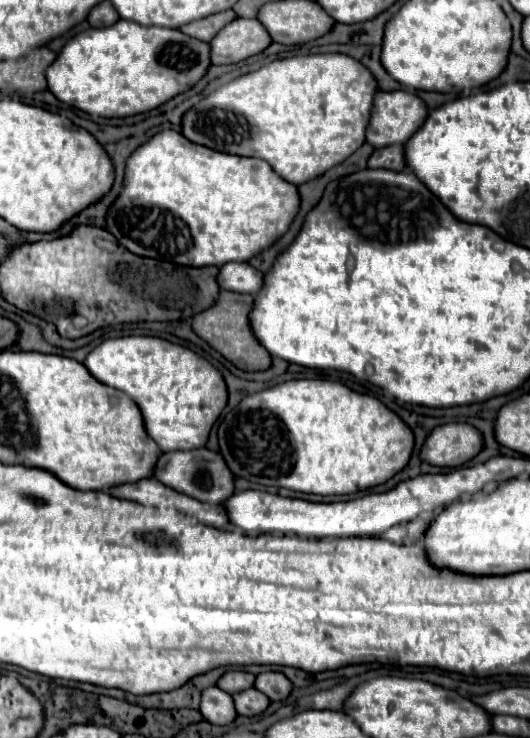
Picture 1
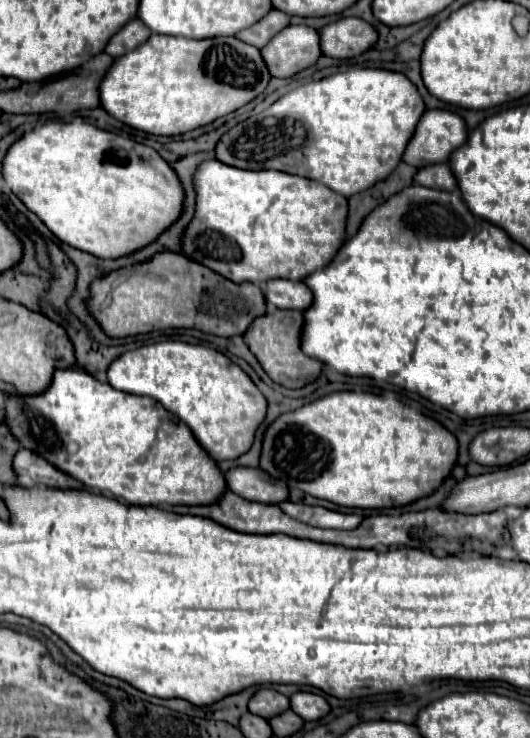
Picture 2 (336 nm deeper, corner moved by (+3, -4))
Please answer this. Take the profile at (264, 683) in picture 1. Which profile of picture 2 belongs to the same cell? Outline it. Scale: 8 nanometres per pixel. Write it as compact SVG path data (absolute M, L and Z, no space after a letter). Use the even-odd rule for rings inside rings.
M297 692L291 696L291 710L297 712L303 720L319 720L331 712L331 706L319 694Z

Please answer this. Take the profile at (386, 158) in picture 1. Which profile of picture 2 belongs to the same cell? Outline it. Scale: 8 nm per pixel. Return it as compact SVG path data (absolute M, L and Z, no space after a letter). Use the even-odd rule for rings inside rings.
M431 164L431 166L421 168L415 176L415 182L425 188L437 188L437 190L447 190L447 192L459 190L455 174L451 172L449 164Z

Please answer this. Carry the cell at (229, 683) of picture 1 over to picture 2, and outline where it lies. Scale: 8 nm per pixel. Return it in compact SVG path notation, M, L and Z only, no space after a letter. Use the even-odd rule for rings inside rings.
M259 690L249 702L249 710L251 714L271 720L273 716L279 716L281 712L289 710L289 698L275 690Z

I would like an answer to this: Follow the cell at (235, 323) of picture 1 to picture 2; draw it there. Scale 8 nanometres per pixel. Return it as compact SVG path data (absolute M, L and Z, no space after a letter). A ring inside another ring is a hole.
M273 310L253 322L249 332L245 332L245 342L251 352L259 358L265 372L271 376L273 382L285 388L303 388L315 382L325 368L325 364L317 358L303 354L301 350L301 332L303 332L303 312L299 310Z

